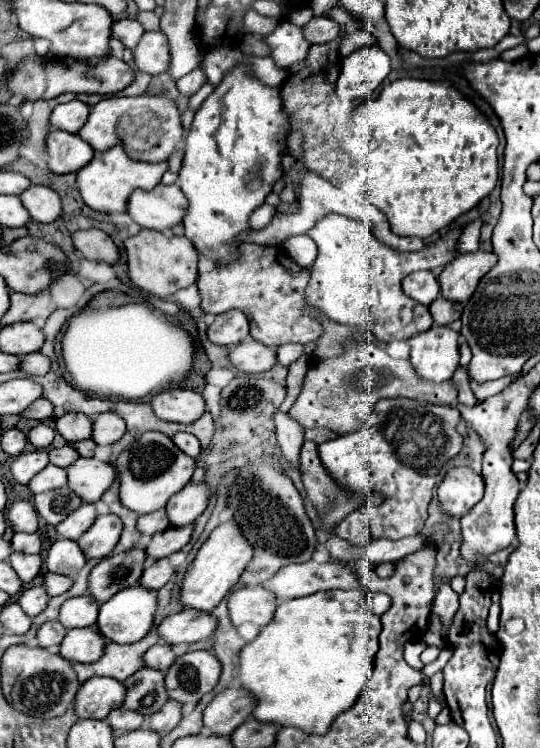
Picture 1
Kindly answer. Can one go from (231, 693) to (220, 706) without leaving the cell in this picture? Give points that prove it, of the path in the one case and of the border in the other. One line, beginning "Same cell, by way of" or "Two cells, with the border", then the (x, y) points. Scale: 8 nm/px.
Same cell, by way of (225, 700)

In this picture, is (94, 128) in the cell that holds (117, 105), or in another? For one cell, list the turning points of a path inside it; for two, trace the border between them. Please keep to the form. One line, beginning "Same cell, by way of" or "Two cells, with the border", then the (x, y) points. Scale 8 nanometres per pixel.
Same cell, by way of (102, 114)

